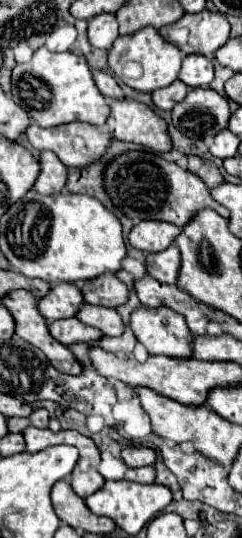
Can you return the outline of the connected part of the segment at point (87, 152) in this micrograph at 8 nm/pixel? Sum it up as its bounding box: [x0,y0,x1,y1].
[26,121,110,167]

